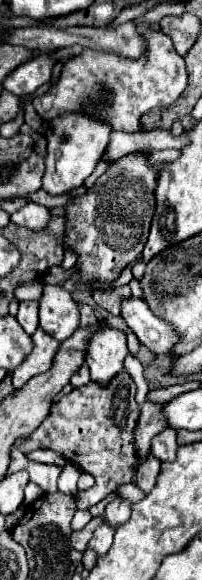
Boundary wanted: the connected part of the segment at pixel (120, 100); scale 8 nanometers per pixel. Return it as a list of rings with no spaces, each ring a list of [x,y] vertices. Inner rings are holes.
[[[158,32],[144,34],[148,52],[138,60],[126,60],[118,54],[82,50],[70,58],[56,86],[44,96],[34,98],[34,108],[44,120],[52,120],[64,112],[88,112],[112,126],[112,130],[138,132],[140,116],[152,108],[168,108],[186,88],[184,58],[176,54],[172,40]]]

